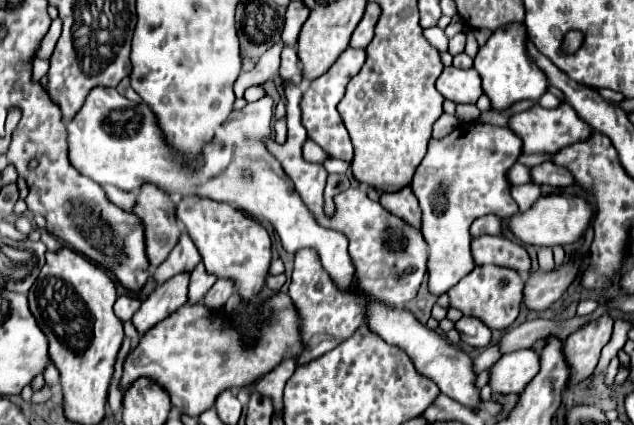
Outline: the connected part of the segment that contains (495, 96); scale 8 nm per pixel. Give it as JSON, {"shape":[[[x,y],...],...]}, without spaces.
{"shape":[[[509,23],[493,31],[489,41],[479,49],[475,57],[475,69],[481,75],[483,93],[489,95],[491,107],[497,111],[503,111],[527,97],[539,99],[547,91],[545,73],[535,65],[533,57],[527,53],[527,39],[529,35],[523,23]]]}

